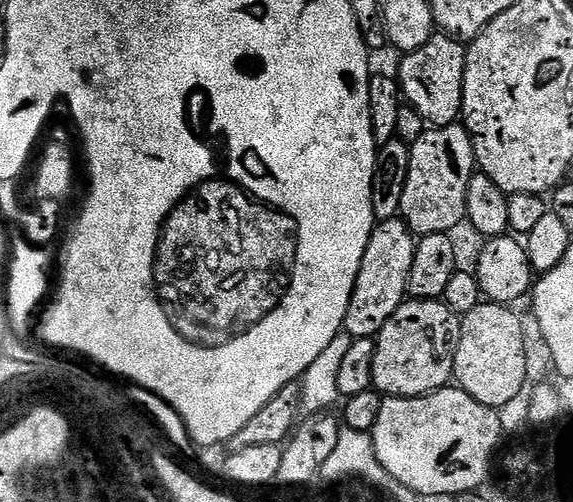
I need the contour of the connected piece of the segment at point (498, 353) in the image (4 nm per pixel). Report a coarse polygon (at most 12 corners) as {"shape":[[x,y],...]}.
{"shape":[[482,303],[460,318],[453,376],[500,410],[526,388],[514,310]]}

